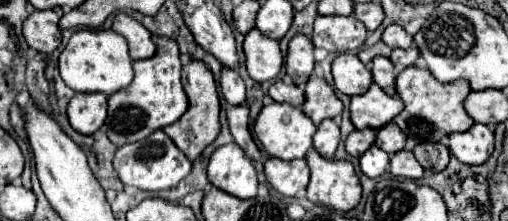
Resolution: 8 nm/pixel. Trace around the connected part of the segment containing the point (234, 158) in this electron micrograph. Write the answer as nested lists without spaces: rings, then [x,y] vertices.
[[[235,142],[225,144],[211,154],[207,176],[215,188],[231,196],[237,198],[257,196],[255,166]]]

